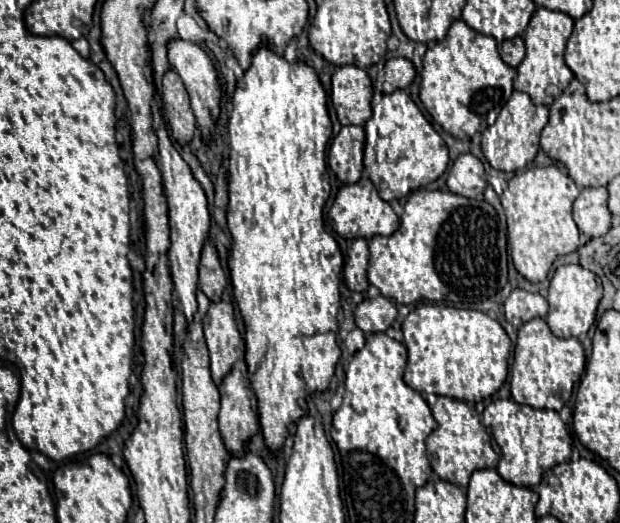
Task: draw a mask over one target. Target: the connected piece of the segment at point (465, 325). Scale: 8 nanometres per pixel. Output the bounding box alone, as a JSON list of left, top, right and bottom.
[403,305,511,403]

